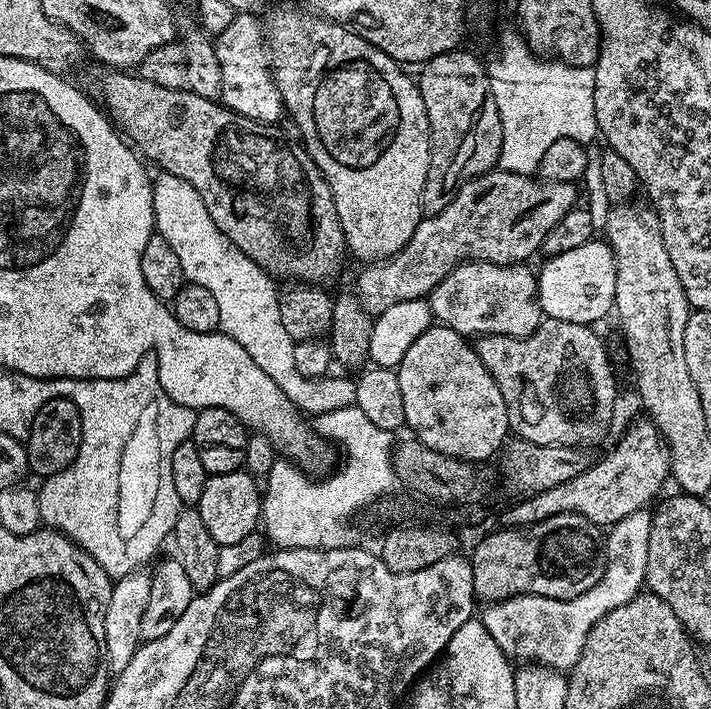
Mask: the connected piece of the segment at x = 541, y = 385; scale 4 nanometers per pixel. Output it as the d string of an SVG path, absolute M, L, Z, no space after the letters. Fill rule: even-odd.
M544 318L532 331L530 342L519 336L481 336L475 341L482 366L490 370L494 382L498 382L498 390L502 390L509 429L519 439L578 448L596 444L607 434L612 424L612 411L616 408L616 378L599 334L592 331L596 330L587 324Z

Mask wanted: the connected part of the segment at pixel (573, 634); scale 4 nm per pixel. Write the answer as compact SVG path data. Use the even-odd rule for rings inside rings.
M645 510L626 514L626 518L622 518L617 524L611 525L607 529L604 538L606 566L602 578L598 578L598 582L594 586L590 586L590 590L586 590L586 594L578 594L578 598L559 600L545 596L515 596L509 600L485 603L483 605L484 613L479 613L478 619L490 632L490 638L494 638L494 642L498 642L498 646L513 662L535 662L544 664L548 668L571 670L578 662L581 650L586 646L586 638L592 627L610 610L616 610L618 606L624 606L626 602L630 602L635 596L640 595L645 587L651 522L652 512Z

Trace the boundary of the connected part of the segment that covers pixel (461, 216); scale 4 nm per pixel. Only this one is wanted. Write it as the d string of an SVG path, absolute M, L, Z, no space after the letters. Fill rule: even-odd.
M499 170L484 172L481 176L461 184L452 201L443 210L425 215L406 246L398 250L398 254L389 256L386 260L365 263L361 267L364 269L356 276L354 295L365 311L375 318L390 310L390 306L427 297L434 286L442 278L446 278L448 271L457 264L469 260L485 260L491 264L524 264L532 255L540 252L548 231L564 218L568 211L577 207L576 190L576 184L550 182L535 175L523 176L520 173Z

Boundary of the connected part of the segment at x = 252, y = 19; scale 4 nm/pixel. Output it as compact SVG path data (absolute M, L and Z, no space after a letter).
M237 12L229 28L214 37L218 67L222 70L220 100L224 107L240 116L275 125L276 119L285 115L284 99L272 77L266 33L261 17L258 17L251 12Z

